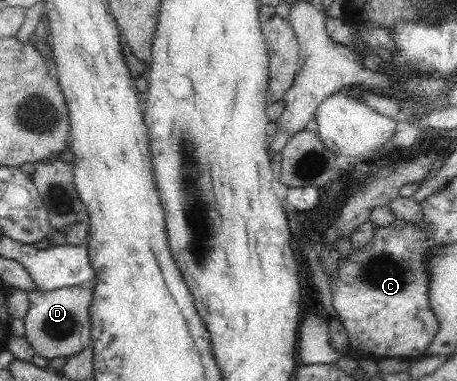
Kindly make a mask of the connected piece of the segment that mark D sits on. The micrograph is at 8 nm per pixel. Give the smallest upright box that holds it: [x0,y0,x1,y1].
[25,286,92,360]

